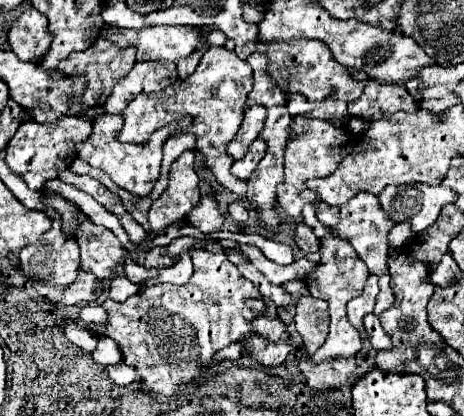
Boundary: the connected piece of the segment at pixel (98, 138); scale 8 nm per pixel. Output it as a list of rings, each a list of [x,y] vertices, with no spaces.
[[[99,115],[93,119],[93,131],[87,141],[77,145],[77,157],[87,161],[91,167],[97,167],[105,171],[121,189],[129,191],[131,195],[149,195],[153,185],[159,179],[159,167],[161,167],[161,147],[163,143],[179,129],[187,129],[191,125],[191,117],[183,117],[179,125],[165,125],[163,129],[157,129],[151,135],[151,141],[147,145],[135,145],[135,143],[121,143],[119,129],[123,129],[123,115]]]

